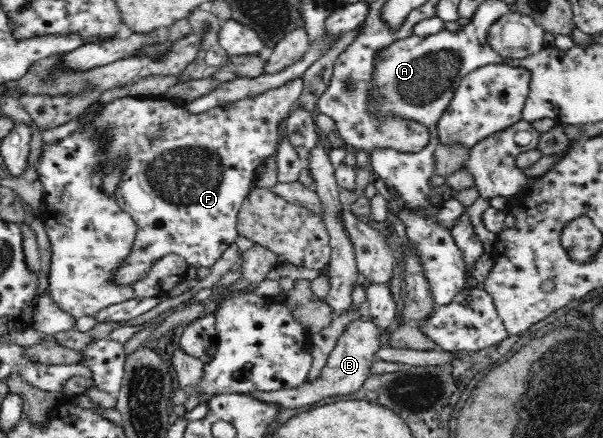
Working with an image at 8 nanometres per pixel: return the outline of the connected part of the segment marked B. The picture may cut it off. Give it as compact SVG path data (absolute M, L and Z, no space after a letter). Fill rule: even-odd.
M357 318L350 322L350 324L343 331L343 334L338 338L335 348L331 351L326 365L321 369L321 374L314 381L304 382L302 385L290 389L275 390L273 392L262 392L257 390L249 392L249 395L267 403L275 403L281 408L306 408L325 400L329 396L339 396L353 394L361 390L364 382L371 374L371 364L376 360L375 352L379 350L379 337L381 330L372 321L373 318Z

